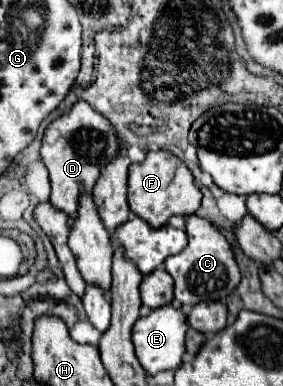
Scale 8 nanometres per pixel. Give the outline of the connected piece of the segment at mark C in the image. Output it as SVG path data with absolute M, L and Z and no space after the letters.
M197 214L185 216L185 232L189 238L187 248L165 260L165 270L175 280L175 298L185 306L195 306L201 300L225 300L241 280L229 242L215 224Z

